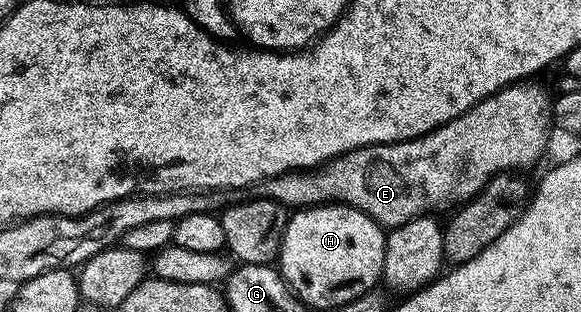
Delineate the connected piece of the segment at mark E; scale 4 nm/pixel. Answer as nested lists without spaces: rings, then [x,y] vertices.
[[[539,80],[513,82],[420,138],[410,138],[408,142],[383,142],[379,146],[362,146],[350,150],[348,154],[340,154],[318,168],[296,170],[266,179],[266,197],[288,208],[324,204],[355,206],[384,228],[394,228],[414,218],[424,217],[428,212],[435,212],[431,210],[450,211],[479,195],[488,182],[499,174],[521,172],[519,170],[544,157],[547,138],[553,127],[553,94],[535,81]]]

